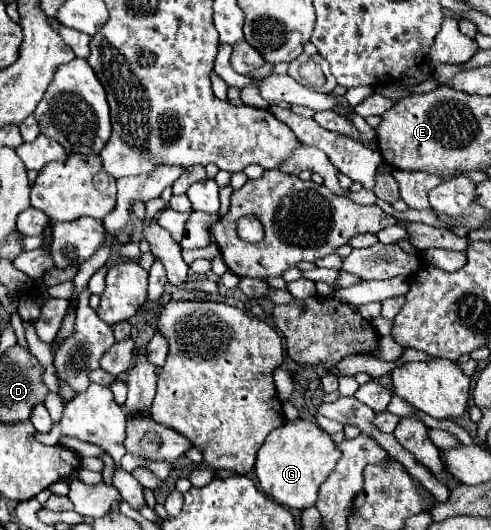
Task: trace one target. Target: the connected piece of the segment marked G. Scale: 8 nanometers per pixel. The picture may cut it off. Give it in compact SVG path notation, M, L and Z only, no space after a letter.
M284 420L284 426L272 430L256 456L256 476L260 480L260 488L276 502L286 508L304 510L314 506L318 500L318 490L330 472L336 468L342 452L336 442L326 434L320 426L310 420Z

